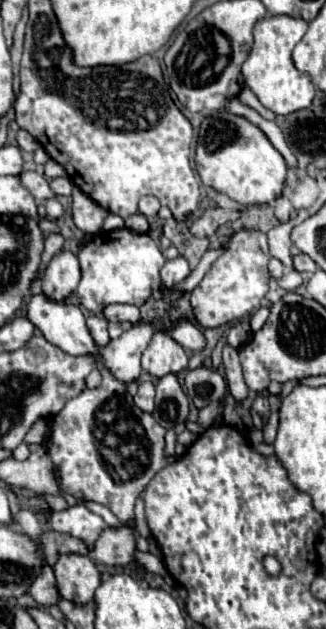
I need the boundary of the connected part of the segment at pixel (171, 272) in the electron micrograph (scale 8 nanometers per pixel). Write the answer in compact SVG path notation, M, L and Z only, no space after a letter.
M178 256L178 258L174 258L174 260L168 260L168 262L164 264L164 268L160 270L160 288L162 288L162 290L172 288L172 286L180 284L188 274L190 274L188 262L186 262L182 256Z

